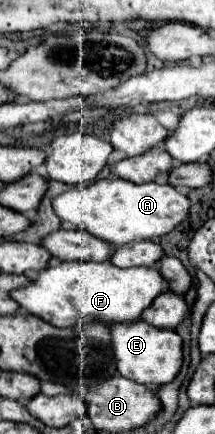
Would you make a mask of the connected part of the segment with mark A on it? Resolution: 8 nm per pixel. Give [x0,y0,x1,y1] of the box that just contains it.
[53,178,189,246]

